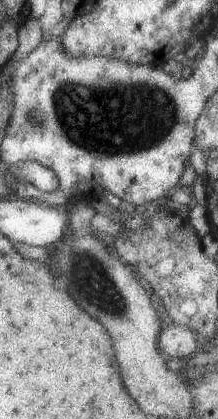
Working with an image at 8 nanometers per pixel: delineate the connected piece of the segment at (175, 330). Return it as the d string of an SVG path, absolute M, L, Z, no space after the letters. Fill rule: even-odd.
M173 324L161 330L158 338L159 351L165 357L183 359L190 356L198 348L197 341L194 339L196 335L193 331L183 325Z

